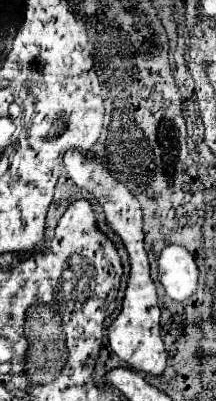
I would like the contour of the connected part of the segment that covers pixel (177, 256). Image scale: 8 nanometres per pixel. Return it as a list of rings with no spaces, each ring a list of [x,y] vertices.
[[[168,245],[158,259],[158,279],[174,301],[184,301],[196,293],[198,267],[194,257],[180,245]]]

